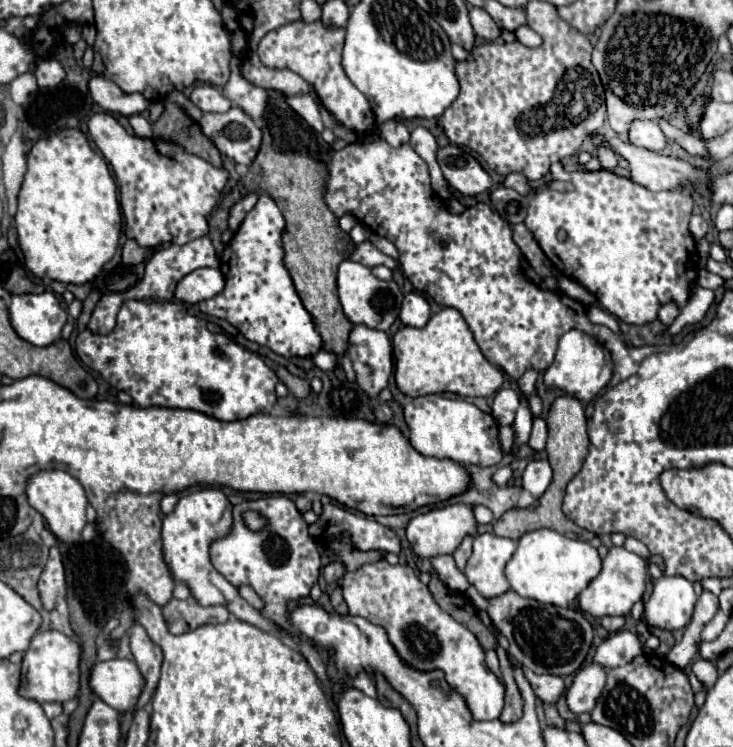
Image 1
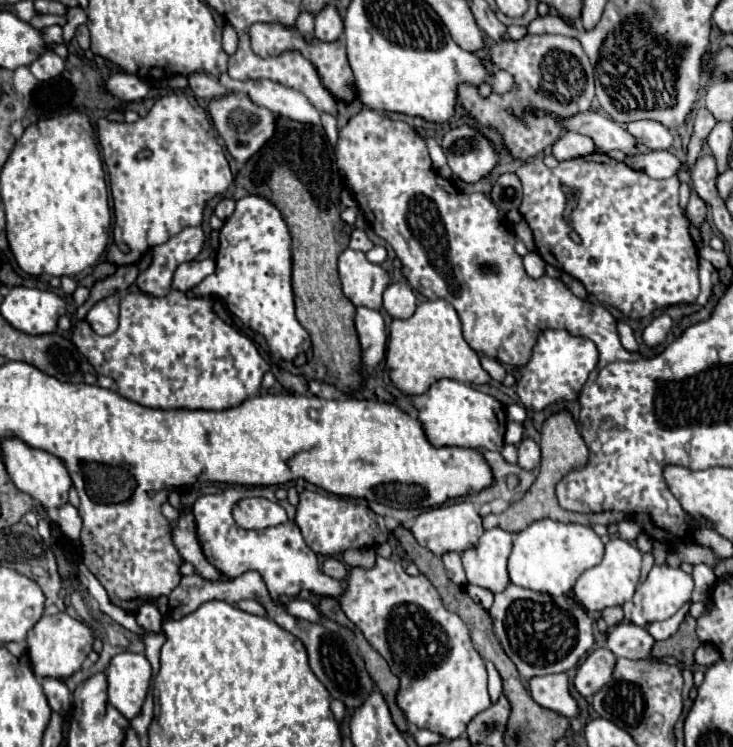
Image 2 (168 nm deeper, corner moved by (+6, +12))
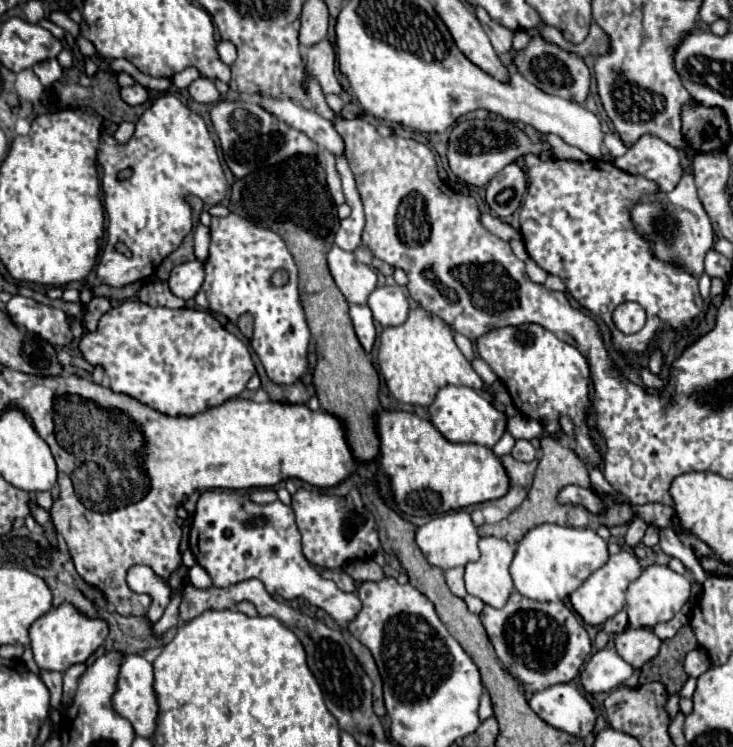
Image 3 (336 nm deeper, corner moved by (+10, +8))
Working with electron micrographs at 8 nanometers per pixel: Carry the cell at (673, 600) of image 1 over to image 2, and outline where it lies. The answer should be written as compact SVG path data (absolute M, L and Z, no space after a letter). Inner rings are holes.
M654 566L646 578L644 584L636 588L636 594L630 602L624 604L624 618L646 628L648 624L656 620L666 620L672 614L676 614L688 600L694 590L694 580L690 574L686 574L682 568L670 568L670 566Z

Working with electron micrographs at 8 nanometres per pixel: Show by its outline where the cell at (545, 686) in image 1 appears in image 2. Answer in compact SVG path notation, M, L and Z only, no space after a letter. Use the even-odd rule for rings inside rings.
M546 674L546 676L534 676L528 682L532 698L548 708L554 710L566 718L572 718L578 714L578 706L570 696L568 690L568 676L566 674Z

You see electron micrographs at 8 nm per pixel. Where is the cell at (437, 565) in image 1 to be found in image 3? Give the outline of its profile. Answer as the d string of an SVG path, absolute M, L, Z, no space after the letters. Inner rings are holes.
M458 566L458 568L452 568L452 570L446 570L446 582L452 590L454 596L458 598L464 598L466 596L466 588L464 588L464 568Z

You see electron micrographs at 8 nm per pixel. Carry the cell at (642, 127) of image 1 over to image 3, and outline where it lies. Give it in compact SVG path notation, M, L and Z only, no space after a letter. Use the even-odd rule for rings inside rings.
M650 134L632 144L624 156L614 160L614 164L628 174L656 182L662 192L674 190L684 174L678 150Z

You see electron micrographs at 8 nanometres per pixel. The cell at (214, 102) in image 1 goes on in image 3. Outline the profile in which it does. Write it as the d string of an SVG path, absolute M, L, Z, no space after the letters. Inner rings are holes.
M200 76L198 80L194 80L190 86L188 86L188 92L190 96L196 100L196 102L204 102L204 104L214 104L220 100L220 94L214 86L212 80Z

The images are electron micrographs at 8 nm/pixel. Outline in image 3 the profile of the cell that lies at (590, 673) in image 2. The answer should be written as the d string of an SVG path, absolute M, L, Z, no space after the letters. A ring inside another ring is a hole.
M614 648L598 650L580 672L580 682L586 692L610 692L618 686L622 686L630 676L634 668L626 664Z

